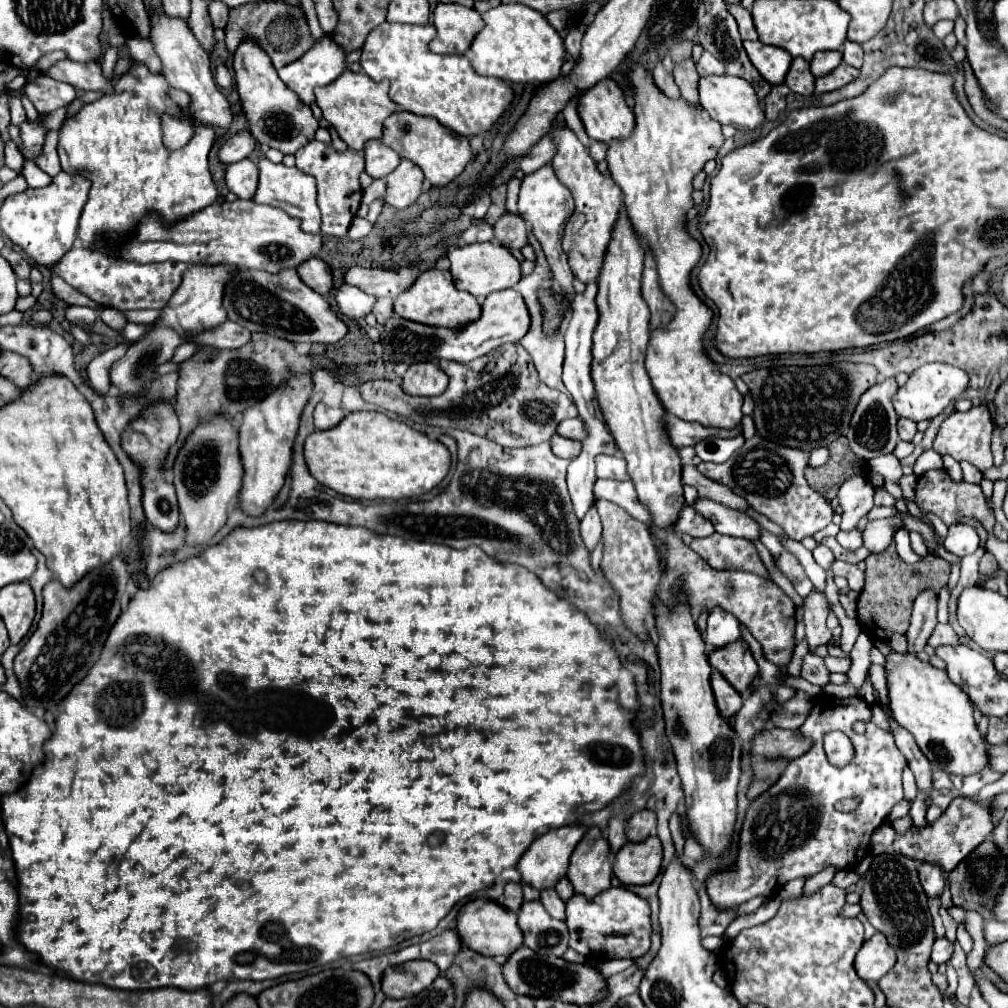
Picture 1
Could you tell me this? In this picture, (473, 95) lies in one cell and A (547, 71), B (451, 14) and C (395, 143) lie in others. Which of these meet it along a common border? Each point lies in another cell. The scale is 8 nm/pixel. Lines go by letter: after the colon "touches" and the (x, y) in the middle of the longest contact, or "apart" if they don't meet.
A: touches (487, 76)
B: touches (438, 53)
C: touches (435, 119)

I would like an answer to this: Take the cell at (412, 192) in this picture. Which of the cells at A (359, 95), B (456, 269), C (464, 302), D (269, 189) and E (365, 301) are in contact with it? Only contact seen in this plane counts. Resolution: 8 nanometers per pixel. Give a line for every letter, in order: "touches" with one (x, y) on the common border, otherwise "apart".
A: apart
B: apart
C: apart
D: apart
E: apart

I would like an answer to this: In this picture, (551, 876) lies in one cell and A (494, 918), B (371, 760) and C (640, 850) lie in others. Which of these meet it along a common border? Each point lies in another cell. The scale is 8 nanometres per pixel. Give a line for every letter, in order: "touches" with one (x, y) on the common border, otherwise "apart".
A: apart
B: touches (542, 835)
C: apart

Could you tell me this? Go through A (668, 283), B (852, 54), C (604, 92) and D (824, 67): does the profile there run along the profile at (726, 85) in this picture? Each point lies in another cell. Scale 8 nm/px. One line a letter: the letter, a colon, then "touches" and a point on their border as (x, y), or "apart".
A: touches (709, 116)
B: apart
C: apart
D: apart

